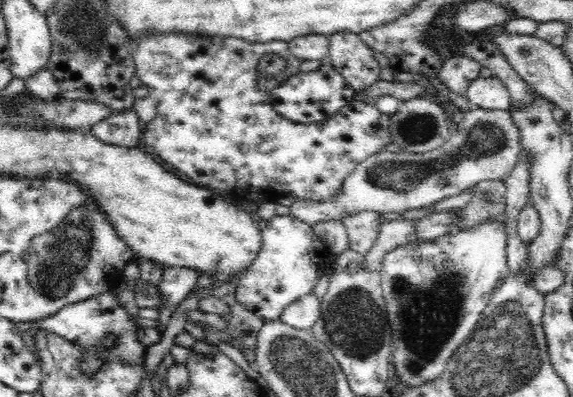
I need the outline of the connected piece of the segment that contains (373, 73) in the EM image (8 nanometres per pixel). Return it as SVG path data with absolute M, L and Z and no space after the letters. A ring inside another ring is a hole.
M337 32L329 37L329 54L326 62L336 70L355 91L371 86L379 80L374 51L358 35Z

